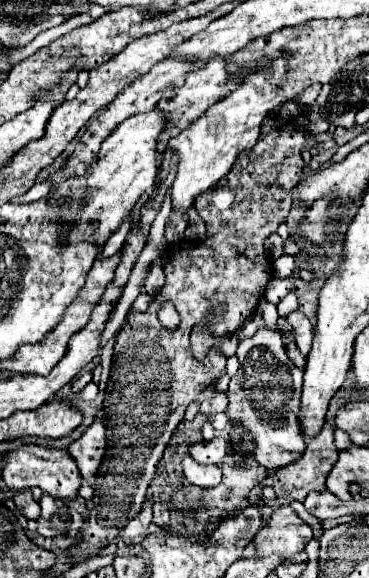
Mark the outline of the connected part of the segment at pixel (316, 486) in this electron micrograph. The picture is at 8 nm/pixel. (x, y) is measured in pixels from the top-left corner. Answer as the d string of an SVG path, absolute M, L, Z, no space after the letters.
M324 424L322 432L320 432L316 438L308 440L308 448L306 448L304 456L302 456L300 460L296 460L296 464L290 464L290 468L280 468L280 472L270 472L270 476L262 482L262 486L272 486L272 488L274 488L274 492L276 492L276 504L266 504L266 502L262 500L262 496L250 496L250 498L248 498L246 502L242 502L236 510L230 510L230 512L224 512L222 516L210 518L210 522L208 522L208 528L210 528L208 534L220 524L220 520L226 520L228 516L234 516L236 512L242 512L242 510L248 508L248 506L258 504L258 506L260 506L260 514L262 514L262 522L266 522L266 520L270 520L270 516L272 516L272 512L274 512L276 508L282 508L282 506L286 506L286 504L290 504L290 502L294 502L294 500L304 502L304 498L306 498L310 492L322 492L322 490L326 490L326 476L328 476L328 472L334 468L336 460L338 460L338 450L336 450L336 446L334 446L334 430L332 430L330 424Z

